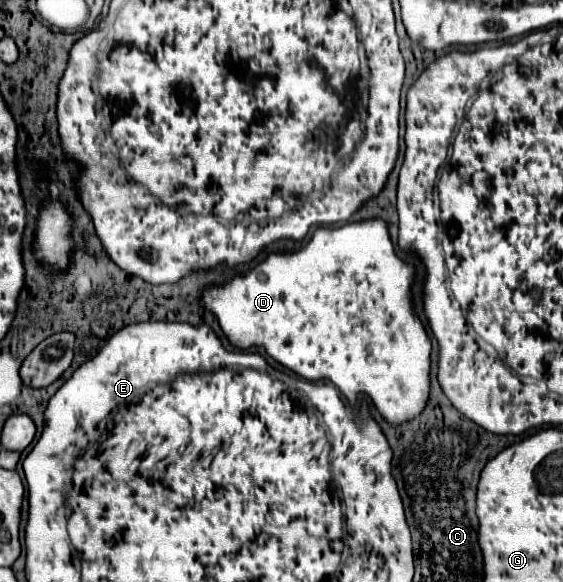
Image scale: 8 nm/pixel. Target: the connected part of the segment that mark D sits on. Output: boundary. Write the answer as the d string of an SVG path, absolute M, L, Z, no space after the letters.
M372 219L372 221L362 221L362 223L348 223L348 225L342 225L338 229L316 229L312 239L304 247L300 247L298 251L284 253L284 255L270 253L260 265L256 265L244 277L236 277L222 287L212 287L212 291L204 291L200 297L200 303L204 303L204 307L208 307L214 315L218 315L222 331L236 347L242 347L242 349L248 349L252 345L266 347L266 353L270 357L274 357L278 363L292 369L300 377L304 377L308 381L330 379L340 389L340 393L350 399L350 403L354 403L358 399L358 395L364 393L374 401L374 405L378 407L378 411L384 415L386 421L390 421L392 425L398 425L398 423L404 423L404 421L416 417L420 413L420 409L424 409L426 399L428 399L428 391L430 391L430 377L428 375L430 375L432 343L422 327L422 321L412 313L412 303L410 303L412 279L414 279L414 267L402 263L402 259L394 253L386 223L382 219Z

